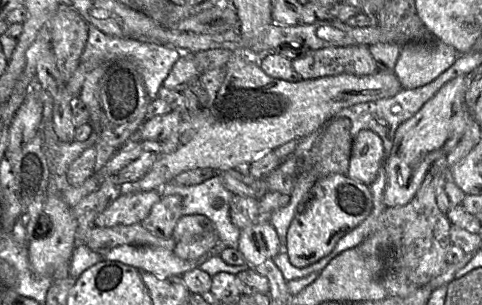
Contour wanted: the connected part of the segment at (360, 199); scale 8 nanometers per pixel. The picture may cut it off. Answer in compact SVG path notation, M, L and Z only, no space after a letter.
M330 174L318 179L299 203L286 235L286 254L298 268L309 266L327 256L346 233L370 214L373 198L369 186L348 175Z

